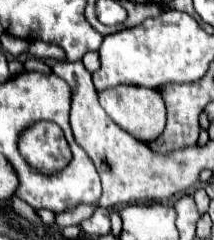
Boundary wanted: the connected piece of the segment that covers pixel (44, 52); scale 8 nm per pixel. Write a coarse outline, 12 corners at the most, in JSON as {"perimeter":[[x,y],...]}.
{"perimeter":[[40,39],[30,43],[30,53],[38,59],[66,59],[62,47]]}

